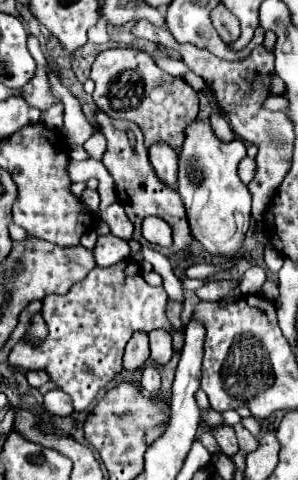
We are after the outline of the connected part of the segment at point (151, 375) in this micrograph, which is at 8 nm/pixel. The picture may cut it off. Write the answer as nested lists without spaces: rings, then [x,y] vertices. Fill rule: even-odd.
[[[145,366],[145,368],[143,368],[141,386],[143,386],[151,396],[157,396],[157,394],[159,394],[161,378],[159,378],[159,370],[157,370],[155,366]]]

